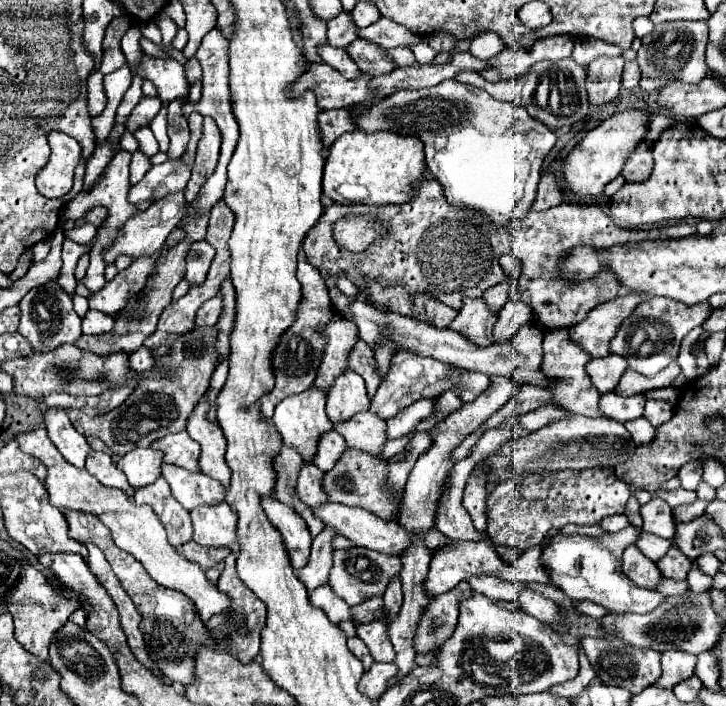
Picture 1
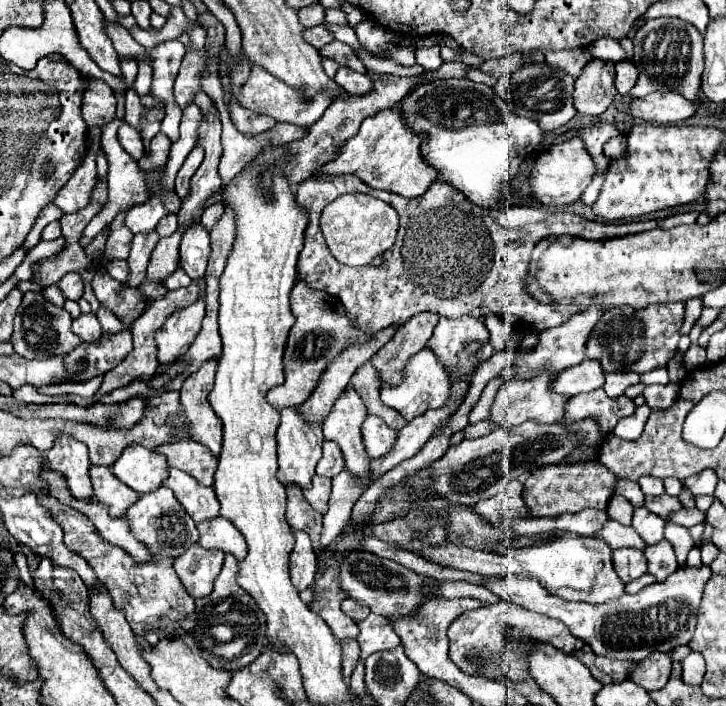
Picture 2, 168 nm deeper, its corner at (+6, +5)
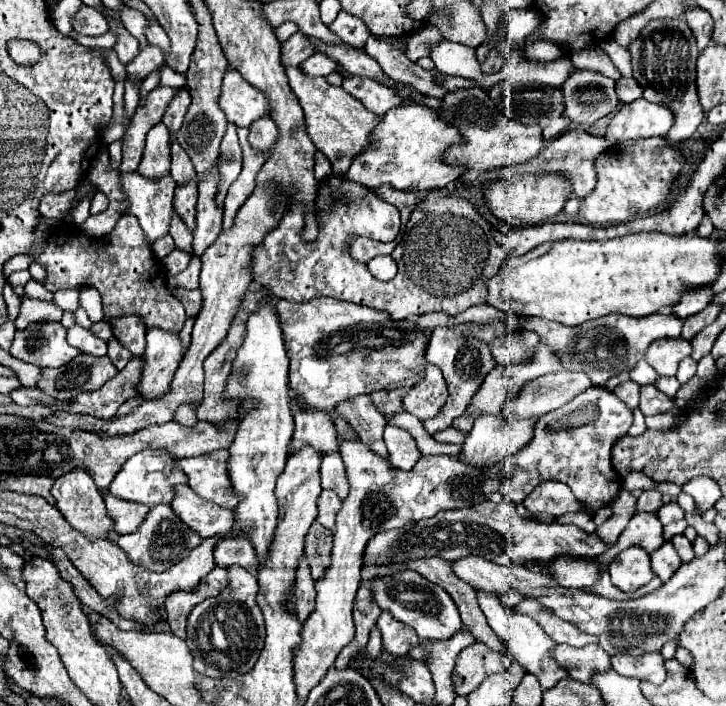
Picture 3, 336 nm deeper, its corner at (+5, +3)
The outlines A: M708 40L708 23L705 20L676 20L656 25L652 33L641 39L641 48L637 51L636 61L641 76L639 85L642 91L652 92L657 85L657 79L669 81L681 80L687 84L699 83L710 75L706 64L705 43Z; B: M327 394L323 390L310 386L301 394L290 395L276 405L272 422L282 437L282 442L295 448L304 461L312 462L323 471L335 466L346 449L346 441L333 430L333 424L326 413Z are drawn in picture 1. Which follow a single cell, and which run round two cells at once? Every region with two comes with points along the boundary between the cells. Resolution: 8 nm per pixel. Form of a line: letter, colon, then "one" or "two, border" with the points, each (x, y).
A: one
B: two, border (332, 430), (325, 431), (318, 438), (313, 460)

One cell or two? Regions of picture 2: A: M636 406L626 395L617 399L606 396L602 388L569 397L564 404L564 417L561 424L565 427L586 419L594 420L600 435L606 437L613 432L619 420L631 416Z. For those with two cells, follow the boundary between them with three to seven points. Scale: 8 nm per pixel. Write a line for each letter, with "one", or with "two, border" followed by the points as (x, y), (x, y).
A: one

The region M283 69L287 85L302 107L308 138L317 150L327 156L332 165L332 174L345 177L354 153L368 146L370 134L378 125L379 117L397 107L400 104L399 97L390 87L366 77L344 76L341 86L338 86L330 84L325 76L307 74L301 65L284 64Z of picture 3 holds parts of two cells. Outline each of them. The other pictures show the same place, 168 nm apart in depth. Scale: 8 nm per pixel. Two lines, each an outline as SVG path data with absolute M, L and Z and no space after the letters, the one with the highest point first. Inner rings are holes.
M284 64L283 69L287 85L302 107L308 138L317 150L321 150L327 156L332 165L332 174L345 177L354 153L368 146L370 134L378 125L379 116L368 110L360 100L348 94L341 86L330 84L325 76L309 75L302 70L301 65Z
M356 75L344 76L341 87L379 117L400 104L399 97L390 87L387 88L370 78Z

